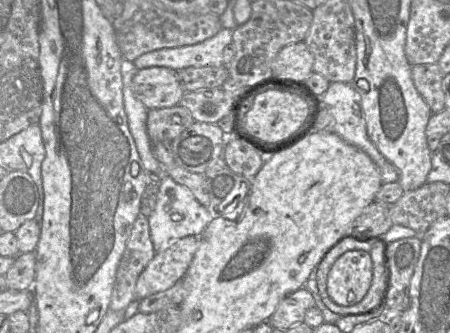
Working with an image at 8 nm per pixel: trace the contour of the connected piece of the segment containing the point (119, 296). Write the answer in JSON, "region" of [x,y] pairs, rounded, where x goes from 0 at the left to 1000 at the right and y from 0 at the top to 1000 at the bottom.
{"region":[[[309,649],[296,673],[260,805],[244,931],[276,937],[302,898],[304,838],[344,763],[329,655]]]}

